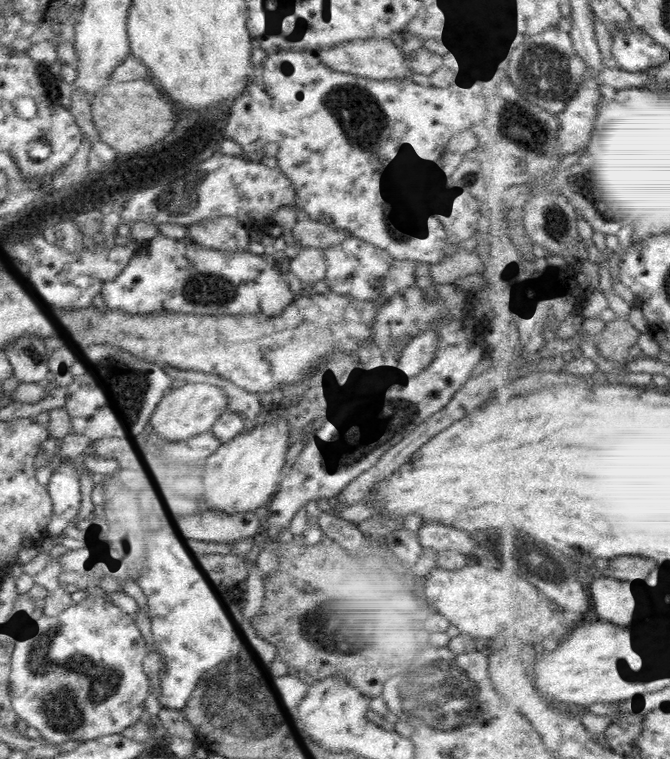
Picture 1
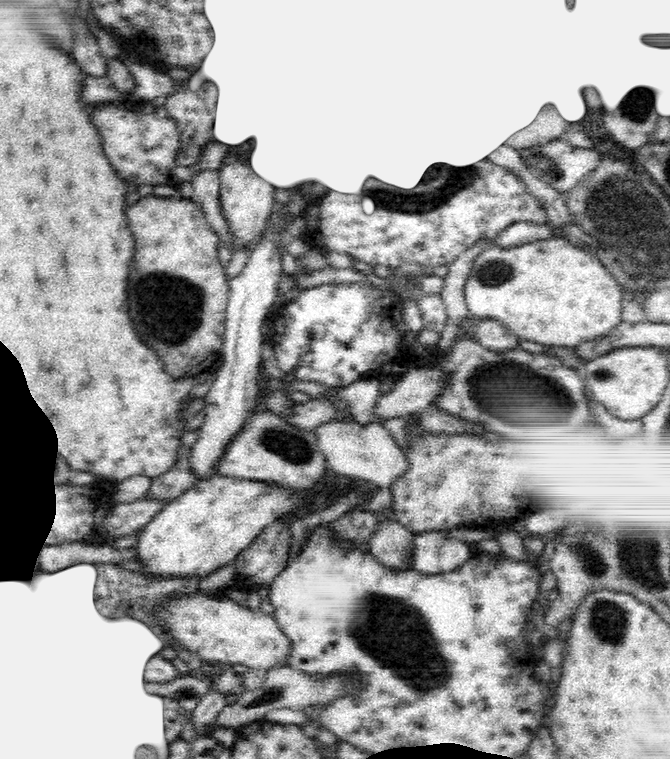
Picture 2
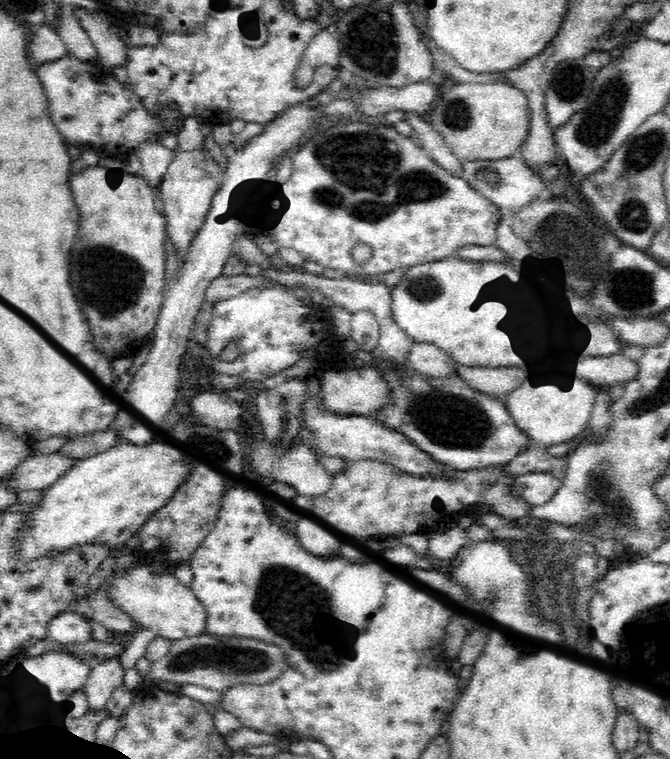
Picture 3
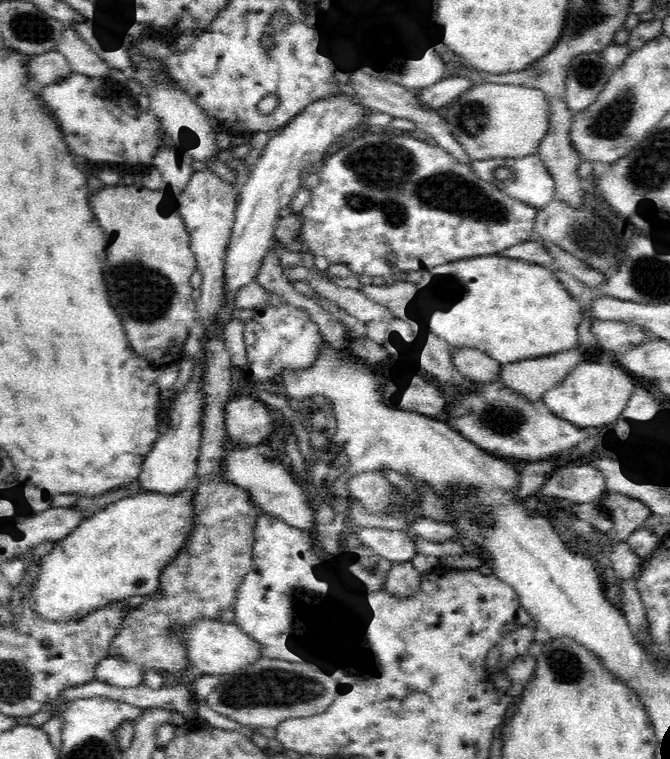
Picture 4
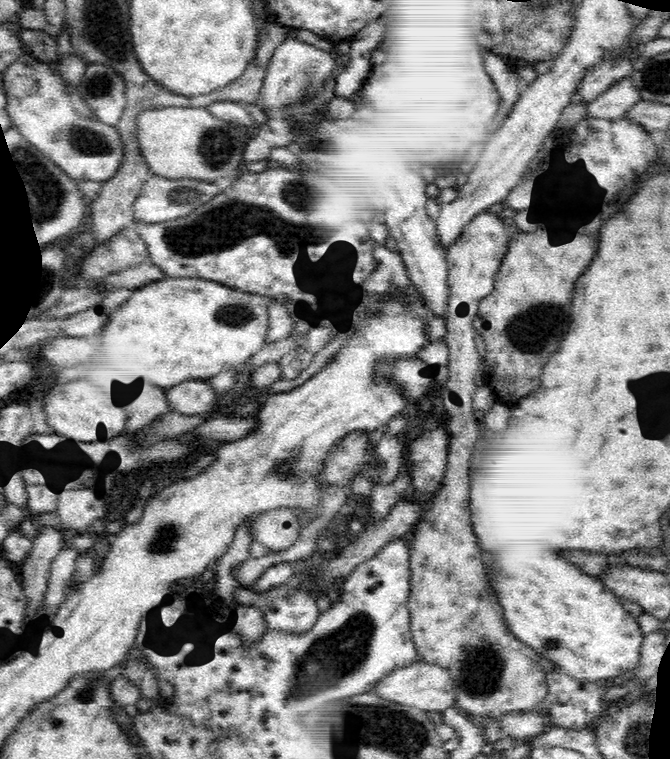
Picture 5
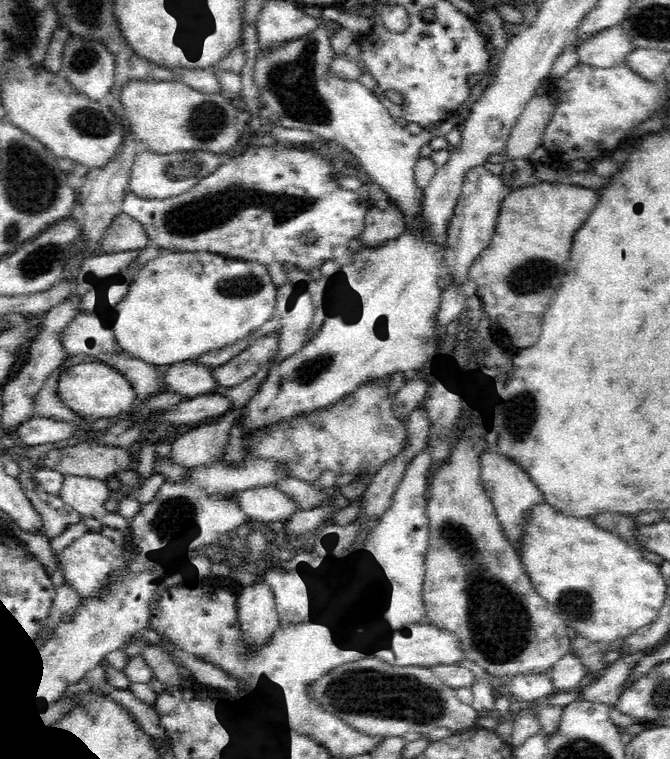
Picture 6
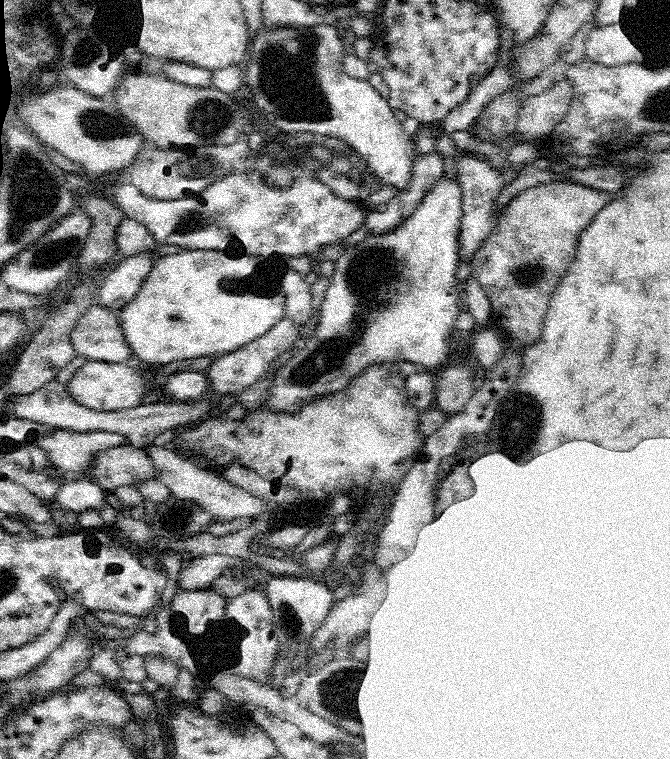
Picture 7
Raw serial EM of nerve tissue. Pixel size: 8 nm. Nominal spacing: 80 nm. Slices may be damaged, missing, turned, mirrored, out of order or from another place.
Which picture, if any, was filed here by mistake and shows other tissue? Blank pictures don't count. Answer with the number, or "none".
1

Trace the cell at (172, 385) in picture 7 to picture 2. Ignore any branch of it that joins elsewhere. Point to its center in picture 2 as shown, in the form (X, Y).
(492, 336)

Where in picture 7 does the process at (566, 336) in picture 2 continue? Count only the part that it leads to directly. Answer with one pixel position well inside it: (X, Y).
(197, 303)

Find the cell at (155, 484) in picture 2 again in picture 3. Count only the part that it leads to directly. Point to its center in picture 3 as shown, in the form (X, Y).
(96, 443)

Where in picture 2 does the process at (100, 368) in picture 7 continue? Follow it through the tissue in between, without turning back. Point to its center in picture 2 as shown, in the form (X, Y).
(627, 382)

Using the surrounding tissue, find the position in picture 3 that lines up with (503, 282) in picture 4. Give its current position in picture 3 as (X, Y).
(470, 284)

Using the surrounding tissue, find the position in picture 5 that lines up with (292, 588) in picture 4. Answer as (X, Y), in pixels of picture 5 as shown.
(364, 623)

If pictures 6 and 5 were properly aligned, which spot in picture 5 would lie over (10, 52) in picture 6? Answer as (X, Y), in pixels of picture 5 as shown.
(28, 67)

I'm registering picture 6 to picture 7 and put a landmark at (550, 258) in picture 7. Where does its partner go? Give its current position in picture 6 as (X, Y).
(550, 258)

